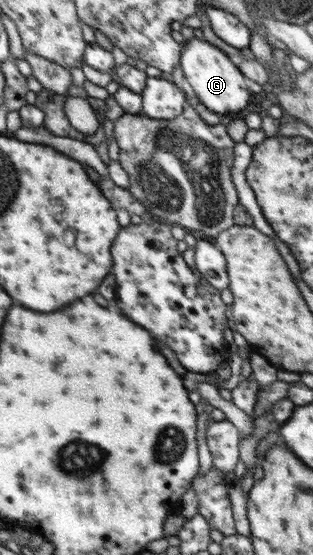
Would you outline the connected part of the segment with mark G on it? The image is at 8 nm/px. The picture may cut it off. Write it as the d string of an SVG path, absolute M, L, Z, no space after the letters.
M191 38L183 43L182 59L179 61L179 67L183 75L190 81L192 92L209 111L213 111L217 115L224 113L238 113L243 110L249 101L249 91L245 87L244 74L239 73L233 63L225 57L225 53L221 53L219 49L215 49L213 45L207 41L201 41L197 38Z

